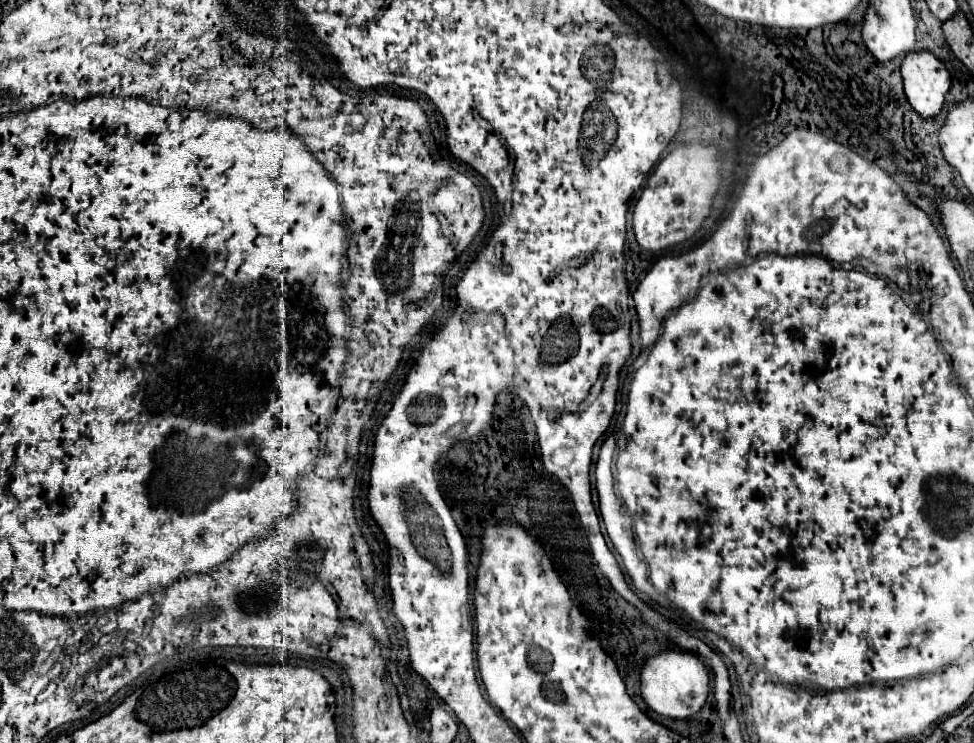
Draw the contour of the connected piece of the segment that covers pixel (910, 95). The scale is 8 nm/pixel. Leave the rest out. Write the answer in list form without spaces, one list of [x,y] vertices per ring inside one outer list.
[[[929,53],[905,57],[901,65],[905,95],[911,107],[923,119],[937,119],[945,105],[945,95],[951,89],[951,75],[945,65]]]

